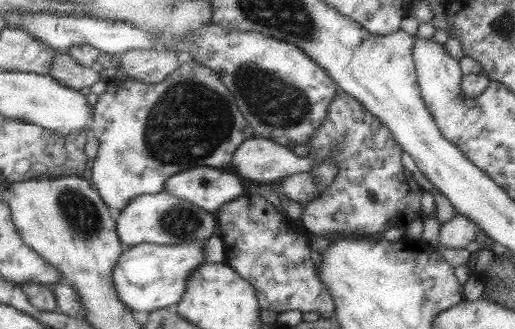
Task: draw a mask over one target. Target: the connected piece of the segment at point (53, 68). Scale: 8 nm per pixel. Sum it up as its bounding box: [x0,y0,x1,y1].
[48,52,101,91]

